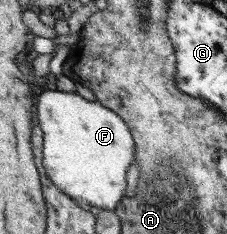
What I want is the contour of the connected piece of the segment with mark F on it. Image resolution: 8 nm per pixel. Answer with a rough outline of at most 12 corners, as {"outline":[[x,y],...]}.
{"outline":[[77,92],[37,99],[60,191],[118,211],[135,142]]}

